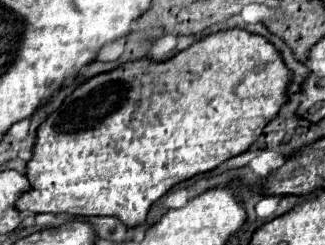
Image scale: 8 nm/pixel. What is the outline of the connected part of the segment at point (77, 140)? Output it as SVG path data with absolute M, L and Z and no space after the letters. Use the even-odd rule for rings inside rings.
M241 28L209 34L165 62L139 58L93 76L39 126L33 158L27 164L31 190L17 200L17 210L117 216L127 226L139 226L147 220L149 208L175 184L243 154L287 102L291 76L281 52L265 36ZM193 72L199 76L193 78Z

